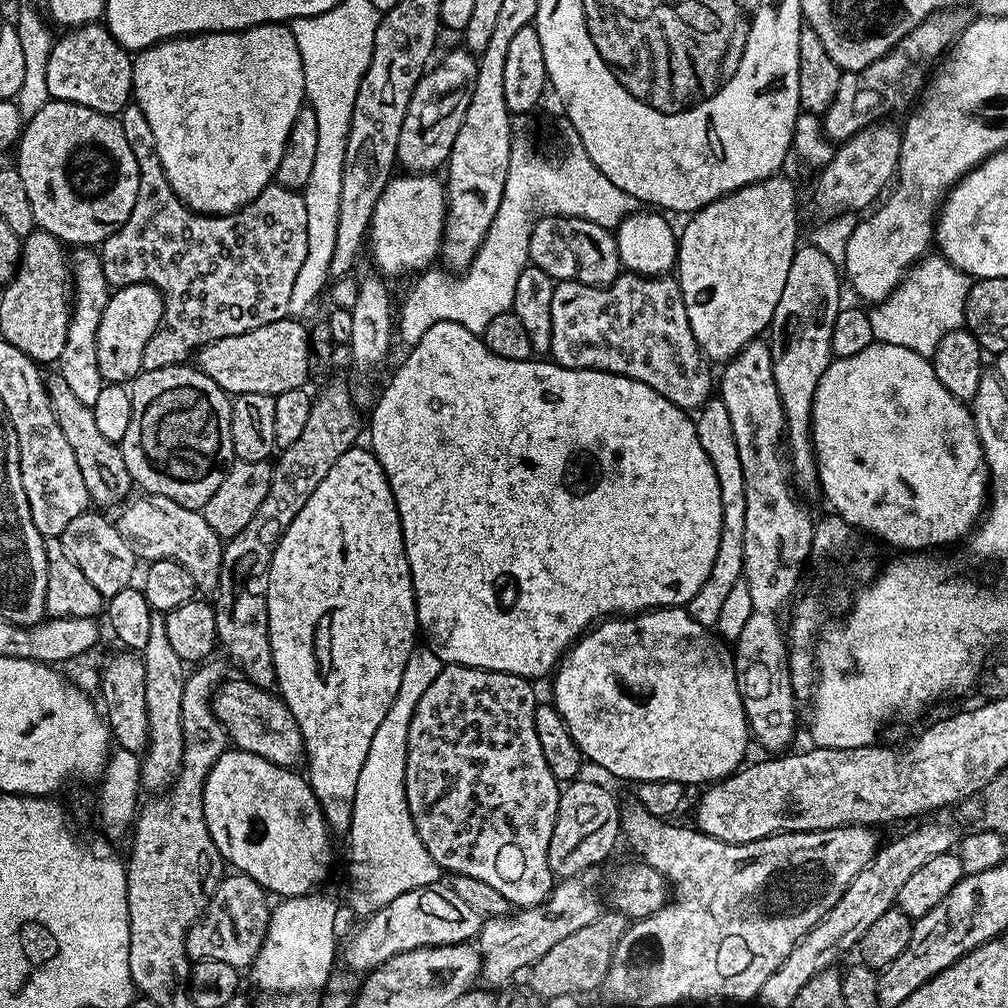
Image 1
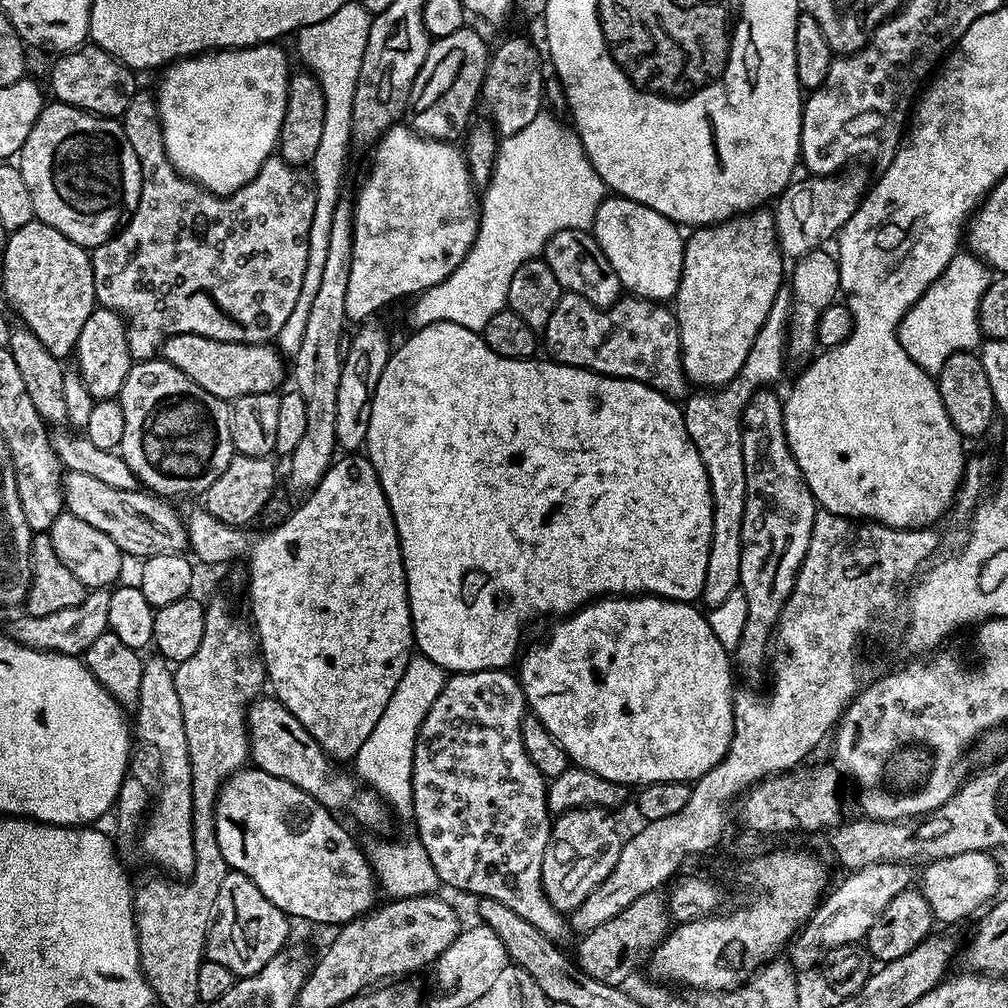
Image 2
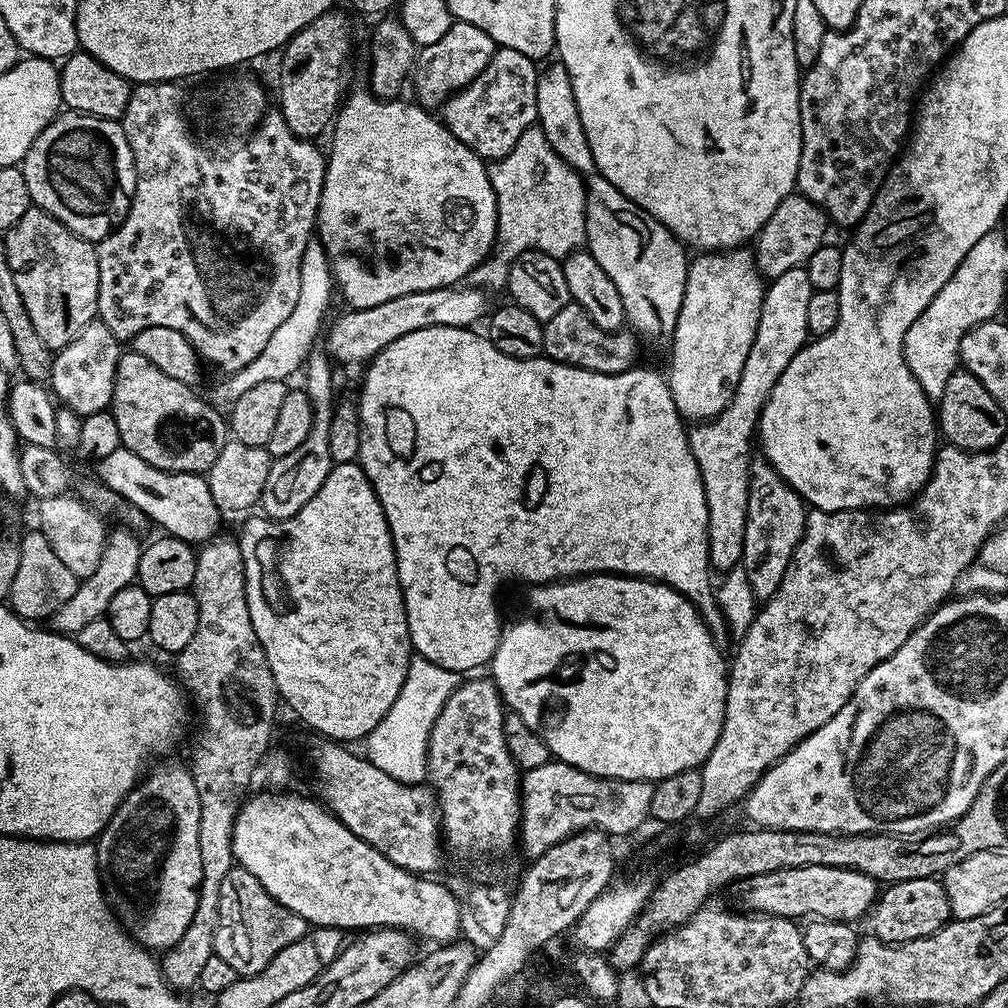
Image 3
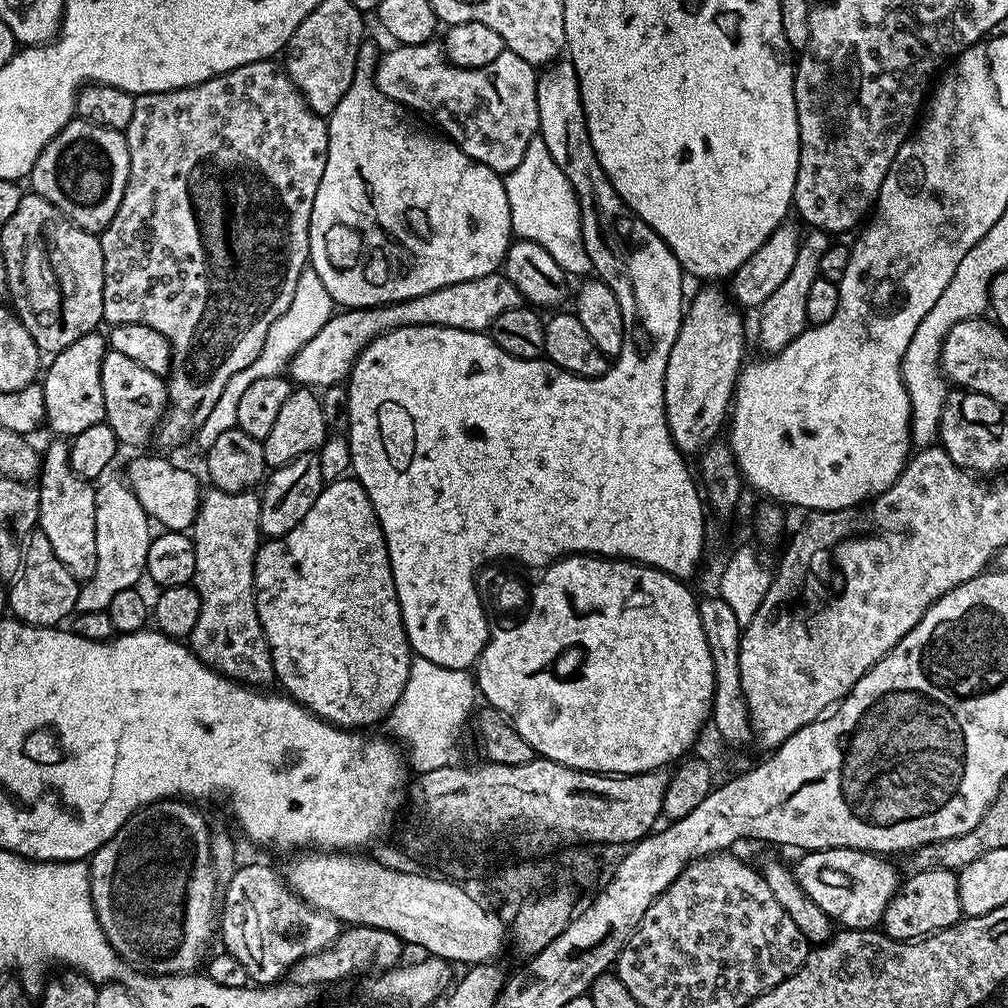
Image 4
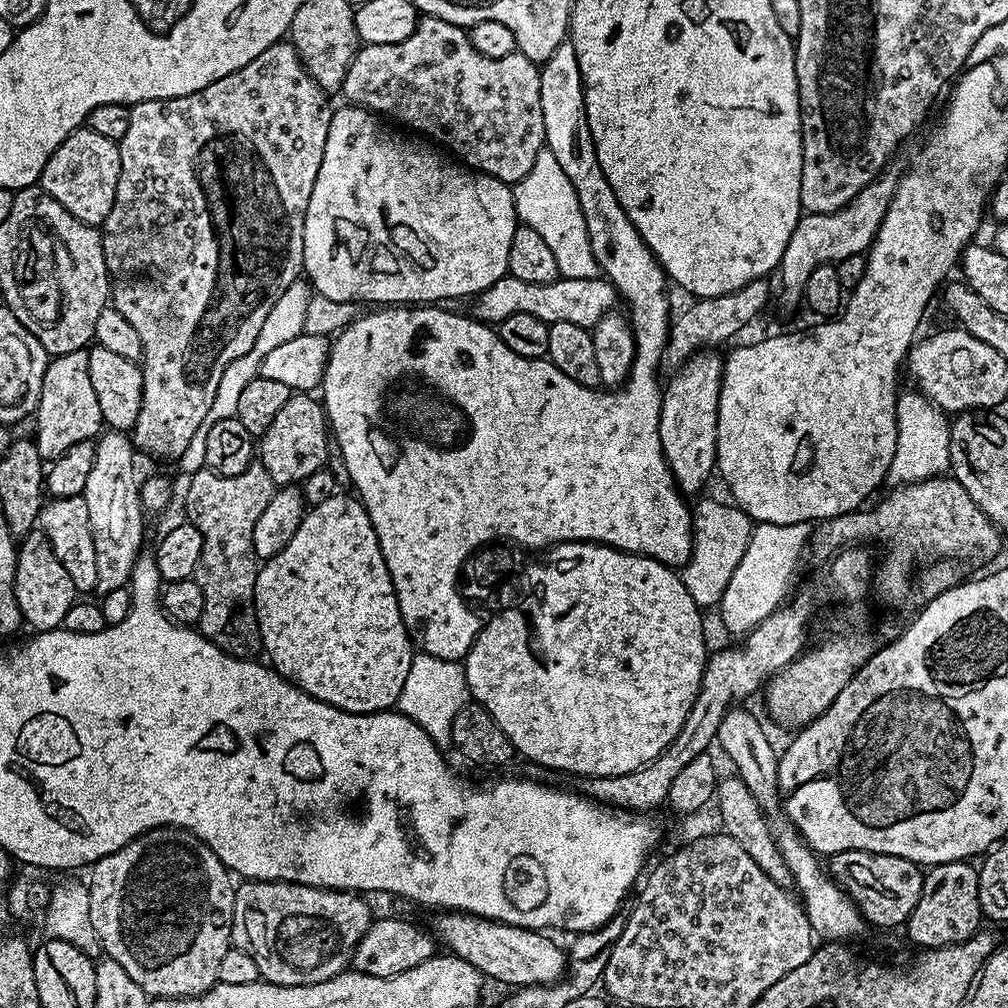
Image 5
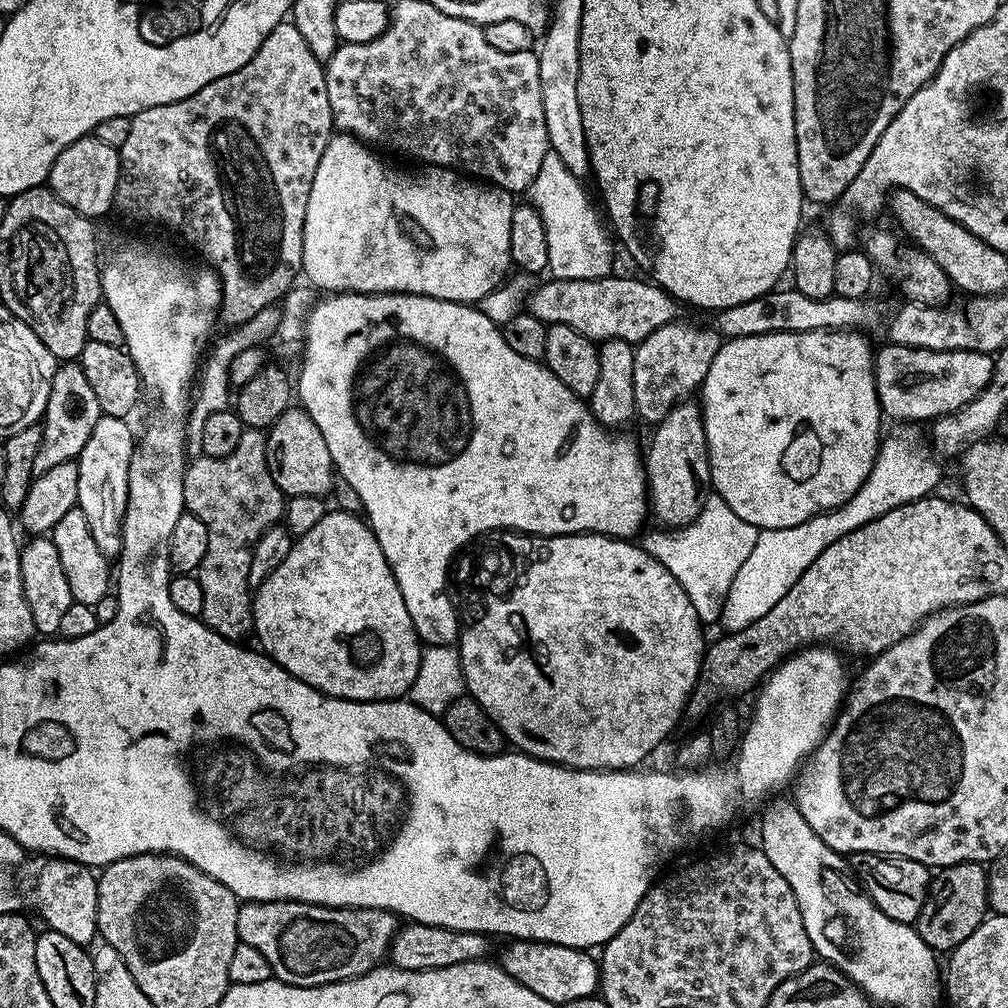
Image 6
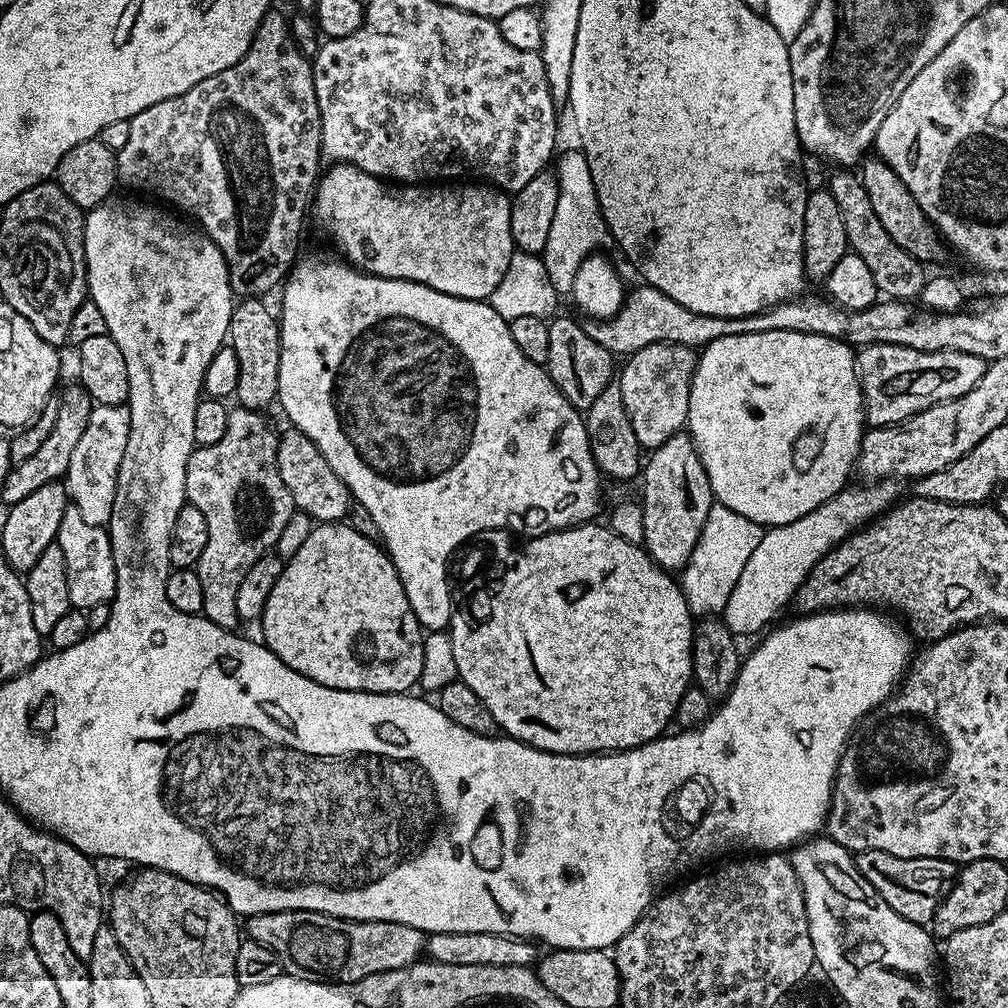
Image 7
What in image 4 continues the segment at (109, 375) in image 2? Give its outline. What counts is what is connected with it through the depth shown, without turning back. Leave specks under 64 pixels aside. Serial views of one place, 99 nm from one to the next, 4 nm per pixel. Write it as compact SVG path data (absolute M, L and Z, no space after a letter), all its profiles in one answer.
M99 331L79 336L70 346L51 357L52 365L42 376L42 387L46 398L47 427L52 427L57 437L71 438L90 430L90 426L104 420L104 399L102 398L102 358L106 351L106 340Z

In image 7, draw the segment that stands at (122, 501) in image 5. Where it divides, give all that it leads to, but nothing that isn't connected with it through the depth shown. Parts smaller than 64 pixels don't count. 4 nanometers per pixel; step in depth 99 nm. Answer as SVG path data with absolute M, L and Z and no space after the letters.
M96 404L90 414L90 422L86 422L82 438L78 438L78 446L74 446L66 473L66 487L71 507L76 508L85 522L90 522L90 526L107 525L112 517L118 466L122 466L122 454L126 454L126 438L129 434L130 410L127 404Z

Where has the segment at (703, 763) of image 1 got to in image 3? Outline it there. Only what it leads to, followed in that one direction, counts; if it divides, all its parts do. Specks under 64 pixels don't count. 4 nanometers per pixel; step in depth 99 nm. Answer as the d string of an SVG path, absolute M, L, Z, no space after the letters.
M584 582L584 583L581 583L581 584L580 584L580 585L579 585L579 586L576 586L576 587L573 587L573 588L572 588L572 589L571 589L571 590L552 590L552 591L549 591L549 592L548 592L548 593L547 593L547 594L536 594L536 595L533 595L533 596L532 596L532 597L531 597L531 598L528 598L528 599L532 599L532 598L533 598L533 600L528 600L528 601L526 601L526 602L525 602L525 604L524 604L524 605L522 605L522 606L521 606L521 608L520 608L520 609L518 609L518 610L517 610L517 612L516 612L516 617L514 617L514 618L513 618L513 620L512 620L512 617L511 617L511 619L509 619L509 620L508 620L508 621L507 621L507 624L506 624L506 635L505 635L505 637L504 637L504 646L503 646L503 648L501 648L501 650L500 650L500 654L499 654L499 657L498 657L498 676L499 676L499 678L500 678L500 680L502 680L502 681L503 681L503 686L504 686L504 688L506 688L506 689L507 689L507 694L508 694L508 696L509 696L509 697L510 697L510 699L511 699L511 701L512 701L512 703L513 703L513 705L515 705L515 707L516 707L516 708L517 708L517 709L518 709L518 712L519 712L519 715L521 715L521 716L524 716L524 717L526 717L526 719L527 719L527 720L528 720L528 721L529 721L529 722L530 722L530 726L532 726L532 727L533 727L533 728L534 728L534 730L536 730L536 731L537 731L537 732L538 732L538 734L542 734L542 738L546 738L546 742L550 742L550 746L551 746L551 747L552 747L552 748L553 748L553 749L554 749L554 751L555 751L555 752L556 752L556 754L557 754L557 757L559 757L559 759L560 759L560 760L561 760L561 761L563 761L563 763L566 763L566 764L573 764L573 765L574 765L574 766L575 766L575 768L577 768L577 769L578 769L578 770L582 770L582 771L583 771L583 772L588 772L588 773L590 773L590 774L591 774L591 776L601 776L601 777L602 777L602 778L606 778L606 779L607 779L607 780L617 780L617 782L618 782L618 783L619 783L619 784L642 784L642 785L645 785L645 786L651 786L651 785L653 785L653 784L657 784L657 783L658 783L658 782L662 782L662 781L663 781L663 780L665 780L665 779L666 779L666 778L678 778L678 777L679 777L679 776L687 776L687 775L689 775L689 774L696 774L696 773L699 773L699 771L700 771L700 769L702 769L702 768L704 768L704 767L705 767L705 766L706 766L706 765L708 765L708 763L709 763L709 762L710 762L710 761L711 761L711 760L712 760L712 759L713 759L713 758L714 758L714 754L715 754L715 753L716 753L716 751L718 751L718 750L719 750L719 748L720 748L720 747L721 747L721 746L722 746L722 742L723 742L723 741L724 741L724 735L725 735L725 734L726 734L726 730L727 730L727 729L728 729L728 678L729 678L729 675L730 675L730 660L727 660L727 658L726 658L726 657L724 657L724 652L723 652L723 650L722 650L722 649L720 649L720 646L721 646L721 647L722 647L722 644L721 644L721 641L720 641L720 640L719 640L719 639L718 639L718 636L717 636L717 633L716 633L716 632L715 632L715 631L714 631L714 628L713 628L713 632L714 632L714 633L712 633L712 628L711 628L711 626L710 626L710 625L708 625L708 624L707 624L707 622L706 622L706 621L704 621L704 616L703 616L703 614L702 614L702 613L700 613L700 612L703 612L703 611L701 611L701 609L700 609L700 608L699 608L699 607L697 607L697 605L695 605L695 604L687 604L687 603L686 603L686 602L685 602L685 600L679 600L679 599L678 599L678 598L677 598L677 597L676 597L676 596L673 596L673 595L672 595L672 593L671 593L671 592L667 592L667 591L666 591L666 590L665 590L665 588L658 588L658 587L655 587L655 586L653 586L653 585L651 585L651 584L633 584L633 583L631 583L631 582Z

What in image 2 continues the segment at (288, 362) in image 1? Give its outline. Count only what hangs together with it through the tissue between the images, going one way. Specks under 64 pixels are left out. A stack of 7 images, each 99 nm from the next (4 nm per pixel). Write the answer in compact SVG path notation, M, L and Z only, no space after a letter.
M178 334L169 336L162 349L163 359L168 360L178 370L182 370L198 386L210 390L220 400L231 402L246 394L276 392L286 380L286 360L271 343L235 344L211 340L198 334Z

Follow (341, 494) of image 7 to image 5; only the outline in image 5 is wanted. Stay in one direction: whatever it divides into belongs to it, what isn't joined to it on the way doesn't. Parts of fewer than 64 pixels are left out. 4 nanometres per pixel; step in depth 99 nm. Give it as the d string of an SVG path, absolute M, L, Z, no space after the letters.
M294 394L270 422L266 434L258 440L258 463L270 474L277 486L296 486L314 470L325 467L330 427L324 415L323 403L312 394Z

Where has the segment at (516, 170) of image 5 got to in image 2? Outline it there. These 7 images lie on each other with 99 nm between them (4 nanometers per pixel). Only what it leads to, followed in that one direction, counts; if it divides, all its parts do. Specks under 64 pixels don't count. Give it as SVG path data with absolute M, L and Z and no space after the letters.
M512 36L500 49L491 53L484 84L480 88L479 103L488 111L487 119L501 137L518 134L522 126L527 126L546 100L546 79L540 69L540 52L528 40Z

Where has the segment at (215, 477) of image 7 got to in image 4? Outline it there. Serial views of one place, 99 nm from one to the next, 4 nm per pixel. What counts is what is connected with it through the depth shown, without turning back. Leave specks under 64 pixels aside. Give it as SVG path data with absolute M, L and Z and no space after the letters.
M209 487L201 495L190 535L194 542L192 584L202 602L190 647L208 668L249 686L268 686L276 680L268 639L260 625L256 591L256 552L262 543L260 497L255 491L224 492Z

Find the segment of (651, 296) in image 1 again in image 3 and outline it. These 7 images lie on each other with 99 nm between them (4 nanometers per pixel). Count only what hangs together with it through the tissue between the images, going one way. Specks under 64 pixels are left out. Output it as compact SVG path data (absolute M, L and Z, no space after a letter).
M570 302L554 314L554 318L543 321L544 351L550 360L570 364L573 368L585 368L588 372L625 372L637 363L638 340L631 331L607 332L591 321L582 306Z

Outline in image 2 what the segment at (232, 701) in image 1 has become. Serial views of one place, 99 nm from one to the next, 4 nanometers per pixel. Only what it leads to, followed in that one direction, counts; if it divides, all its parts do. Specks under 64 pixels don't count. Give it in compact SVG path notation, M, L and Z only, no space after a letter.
M261 695L248 707L248 748L251 763L255 767L261 768L266 774L274 774L274 778L282 778L286 782L298 786L298 790L310 794L310 798L314 798L321 806L333 813L341 814L340 812L348 811L368 832L391 833L388 831L392 828L394 813L384 803L383 798L372 788L362 786L361 781L351 771L343 772L340 769L343 767L333 763L322 750L322 746L318 746L318 742L314 742L310 730L306 730L306 726L302 726L302 722L298 722L298 718L294 718L294 714L290 714L290 710L286 710L286 706L281 700L276 699L275 695Z

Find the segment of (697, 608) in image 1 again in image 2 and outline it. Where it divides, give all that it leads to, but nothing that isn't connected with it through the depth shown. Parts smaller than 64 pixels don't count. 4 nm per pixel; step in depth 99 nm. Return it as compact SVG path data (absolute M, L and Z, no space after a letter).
M785 286L778 290L762 330L742 362L742 370L729 384L715 390L696 390L683 401L682 411L686 434L694 442L706 466L706 478L712 495L712 537L710 558L706 558L706 582L700 596L709 609L722 606L729 594L740 587L742 570L742 514L746 510L746 466L742 462L742 414L756 392L767 389L784 372L788 347L788 320L791 318L792 289Z

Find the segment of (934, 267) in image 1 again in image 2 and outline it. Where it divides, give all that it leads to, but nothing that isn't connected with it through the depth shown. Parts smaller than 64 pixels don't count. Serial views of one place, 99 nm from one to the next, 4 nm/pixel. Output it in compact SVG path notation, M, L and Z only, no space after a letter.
M967 250L957 251L946 270L928 288L917 295L916 301L900 317L896 337L918 366L936 374L955 352L967 352L981 343L980 303L990 283L989 265Z

